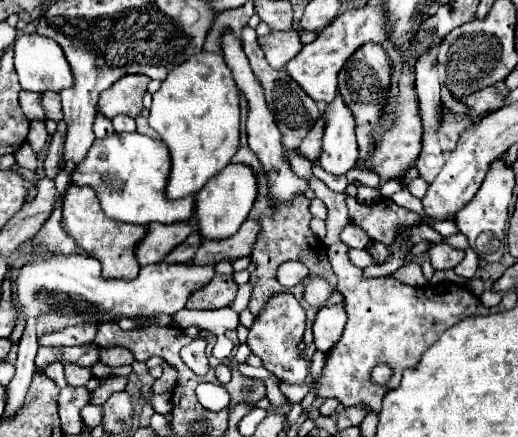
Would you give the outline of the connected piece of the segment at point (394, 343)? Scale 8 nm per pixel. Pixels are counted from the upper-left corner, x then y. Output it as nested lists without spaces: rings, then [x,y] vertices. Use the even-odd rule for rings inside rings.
[[[310,177],[308,183],[316,197],[322,199],[328,207],[328,233],[324,245],[332,269],[338,277],[338,291],[344,295],[344,309],[348,315],[346,329],[336,347],[328,353],[320,383],[314,387],[316,397],[336,397],[344,407],[364,403],[368,409],[380,411],[382,397],[386,395],[386,391],[396,389],[400,385],[402,373],[406,369],[414,369],[422,353],[432,347],[448,327],[472,315],[496,313],[502,307],[486,309],[482,303],[478,303],[478,297],[474,297],[466,287],[460,287],[450,281],[426,287],[412,287],[402,281],[396,281],[394,277],[364,277],[364,269],[352,265],[352,261],[348,259],[348,247],[338,237],[342,227],[350,223],[344,195],[334,193],[316,177]],[[378,363],[386,363],[394,371],[390,383],[384,387],[378,387],[370,381],[370,371]]]

